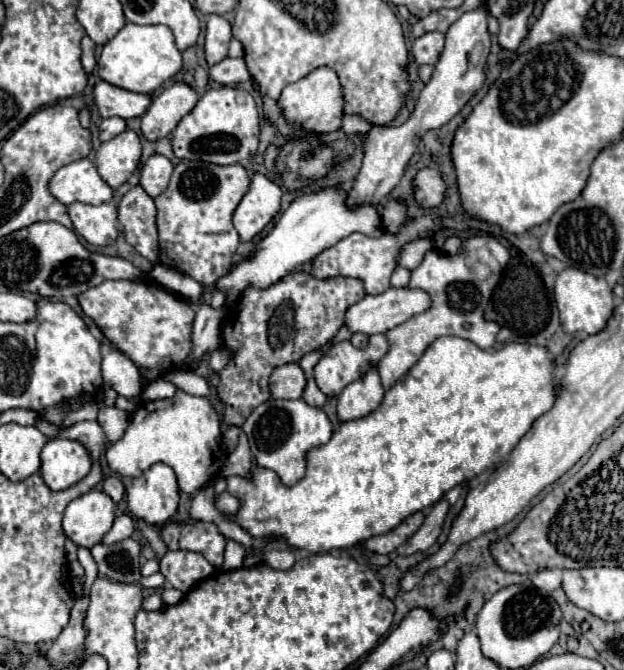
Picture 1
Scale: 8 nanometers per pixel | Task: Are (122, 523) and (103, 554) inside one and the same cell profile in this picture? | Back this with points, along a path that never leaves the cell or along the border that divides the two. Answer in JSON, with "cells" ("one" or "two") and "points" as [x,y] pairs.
{"cells":"two","points":[[102,542],[106,544],[113,544],[118,543],[119,541],[124,541],[129,537],[132,537]]}

